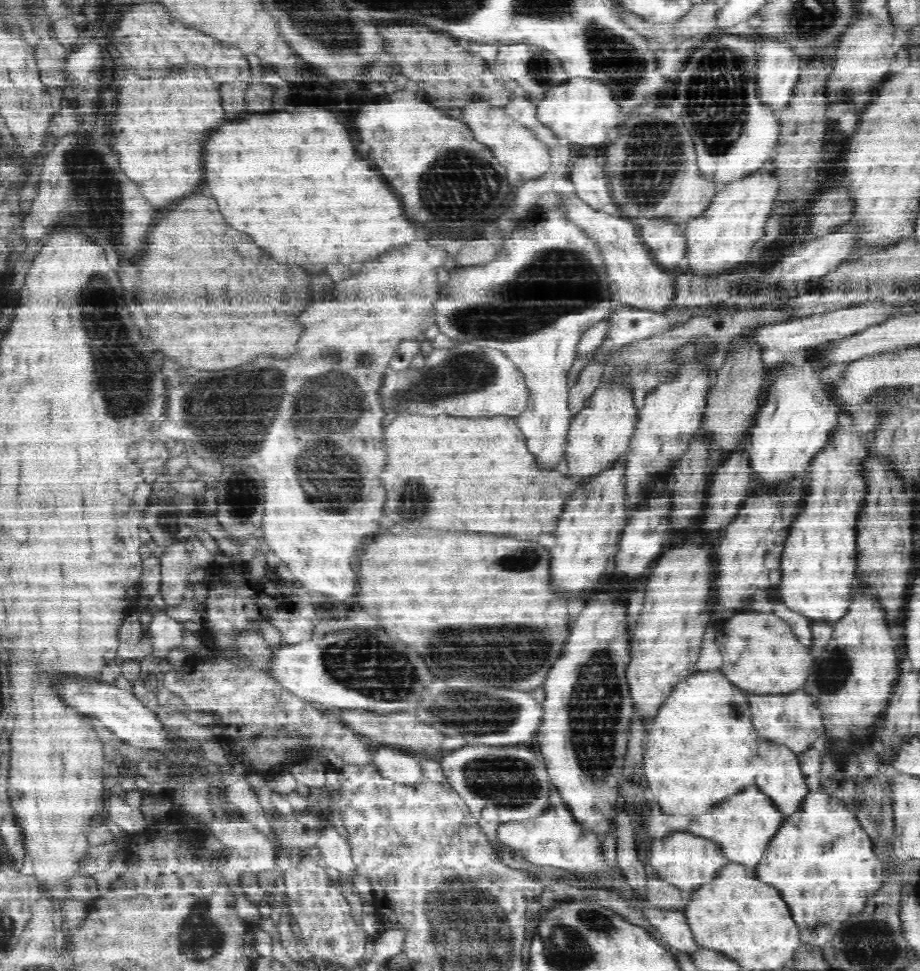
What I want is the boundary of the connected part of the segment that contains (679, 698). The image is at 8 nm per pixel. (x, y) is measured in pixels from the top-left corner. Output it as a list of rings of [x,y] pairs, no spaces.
[[[708,670],[708,672],[694,672],[690,674],[686,680],[678,682],[676,688],[668,694],[666,702],[658,708],[656,716],[648,720],[646,724],[646,730],[648,730],[648,744],[646,744],[646,752],[644,752],[643,769],[646,775],[647,782],[650,784],[648,790],[652,790],[652,794],[656,796],[654,804],[659,805],[661,808],[668,808],[668,814],[696,814],[702,813],[708,808],[712,808],[712,804],[718,804],[720,800],[724,800],[726,796],[732,796],[732,792],[738,792],[740,788],[746,788],[746,786],[754,786],[754,778],[757,776],[757,766],[754,768],[750,764],[750,758],[754,756],[754,752],[758,750],[758,734],[756,730],[752,728],[752,722],[750,722],[750,706],[748,706],[748,698],[742,690],[738,690],[730,680],[722,674],[722,670]]]

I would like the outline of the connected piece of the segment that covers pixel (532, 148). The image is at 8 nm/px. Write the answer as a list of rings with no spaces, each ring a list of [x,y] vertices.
[[[476,101],[462,110],[464,110],[464,122],[470,124],[470,128],[476,132],[476,140],[488,144],[492,152],[496,152],[495,156],[500,164],[506,166],[508,182],[513,187],[516,187],[518,182],[524,183],[538,178],[550,170],[551,160],[548,146],[543,141],[536,140],[538,136],[532,132],[532,129],[514,122],[505,107],[495,107],[484,101]]]

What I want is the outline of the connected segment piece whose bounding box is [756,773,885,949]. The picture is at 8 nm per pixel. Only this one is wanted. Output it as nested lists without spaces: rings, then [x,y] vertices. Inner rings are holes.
[[[819,773],[805,777],[808,792],[796,812],[785,816],[776,835],[766,847],[765,856],[756,865],[757,876],[768,884],[784,890],[783,898],[792,908],[794,920],[800,929],[802,945],[821,949],[832,940],[841,922],[864,910],[866,903],[875,898],[884,882],[883,860],[878,858],[872,838],[859,823],[855,812],[840,799],[821,786]]]

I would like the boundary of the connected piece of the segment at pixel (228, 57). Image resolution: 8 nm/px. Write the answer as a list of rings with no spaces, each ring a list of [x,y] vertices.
[[[154,2],[138,4],[124,14],[122,22],[118,24],[118,30],[114,30],[114,44],[116,48],[122,44],[128,46],[122,50],[118,48],[118,52],[122,60],[130,64],[140,78],[163,79],[176,72],[178,66],[180,70],[182,66],[201,67],[216,82],[234,82],[242,74],[242,70],[248,72],[248,58],[240,48],[228,46],[224,42],[214,40],[208,34],[184,26],[174,16],[170,16],[162,4],[154,4]]]

